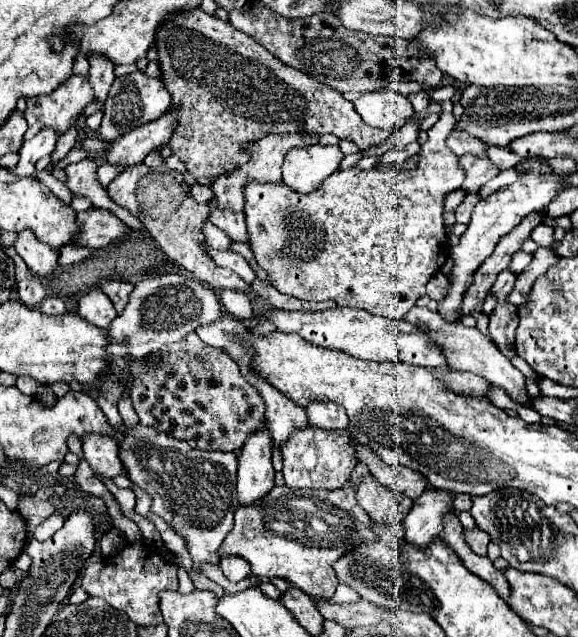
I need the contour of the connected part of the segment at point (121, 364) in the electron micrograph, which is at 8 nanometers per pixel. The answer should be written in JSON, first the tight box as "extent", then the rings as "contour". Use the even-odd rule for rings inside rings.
{"extent":[97,274,225,402],"contour":[[[163,274],[137,282],[123,314],[117,316],[109,326],[111,336],[109,352],[115,358],[115,362],[109,372],[111,376],[99,382],[97,386],[99,392],[103,392],[111,402],[117,402],[121,394],[127,390],[127,386],[121,382],[117,374],[117,370],[125,368],[125,356],[131,358],[149,356],[165,344],[183,340],[189,332],[195,332],[201,324],[217,322],[221,316],[225,316],[225,310],[219,302],[219,294],[189,274]]]}

